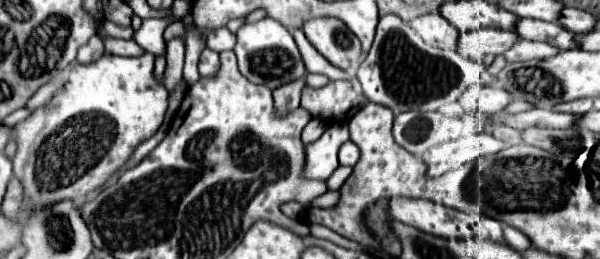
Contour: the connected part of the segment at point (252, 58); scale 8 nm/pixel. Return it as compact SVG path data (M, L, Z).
M263 18L259 22L241 26L237 30L235 54L239 60L239 72L253 84L263 84L271 90L275 90L283 84L289 84L291 80L299 80L307 72L293 36L289 34L289 30L285 26L281 26L273 18Z

